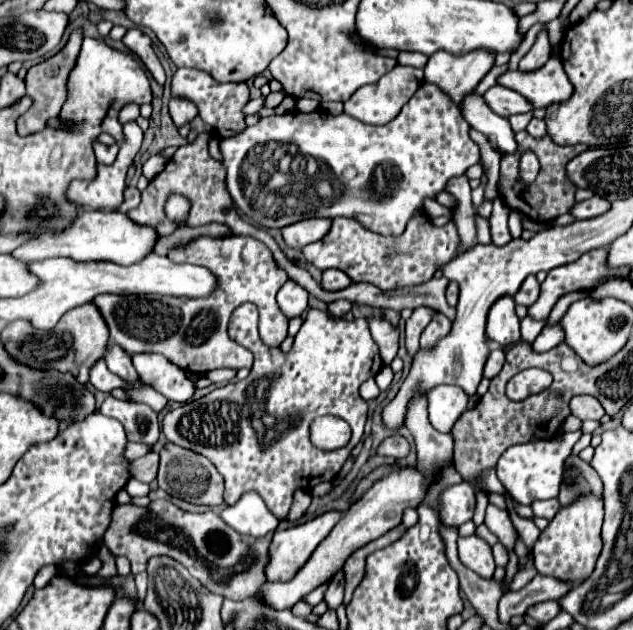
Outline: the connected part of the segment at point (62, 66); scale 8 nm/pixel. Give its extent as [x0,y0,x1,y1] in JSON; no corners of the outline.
[17,30,83,136]

